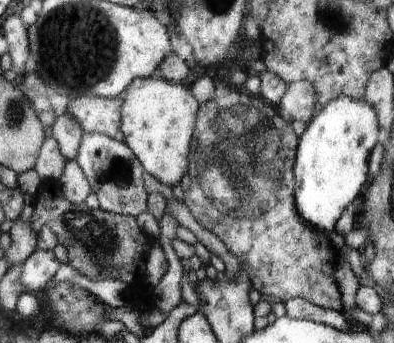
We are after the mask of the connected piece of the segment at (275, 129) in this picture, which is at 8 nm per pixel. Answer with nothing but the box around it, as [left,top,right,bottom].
[183,88,344,311]

